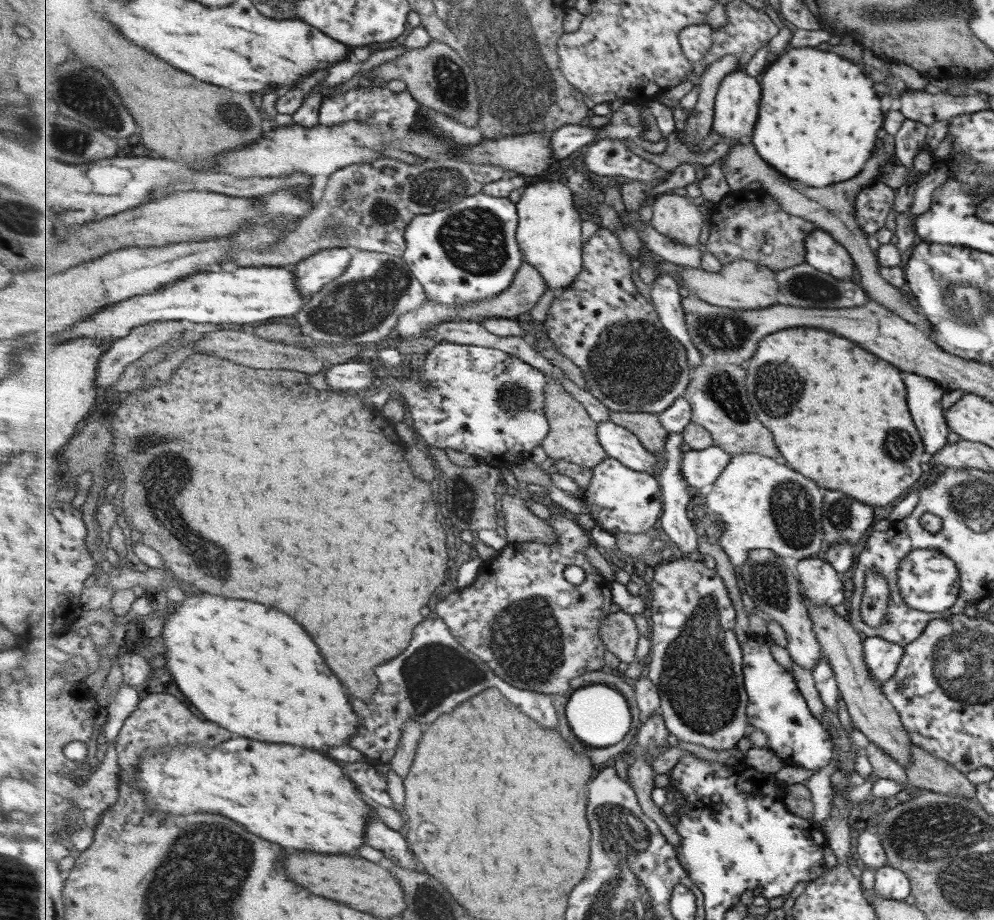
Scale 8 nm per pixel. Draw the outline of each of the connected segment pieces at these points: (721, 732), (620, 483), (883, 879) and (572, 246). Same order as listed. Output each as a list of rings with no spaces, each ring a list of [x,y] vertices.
[[[677,554],[655,567],[652,582],[652,662],[649,677],[660,689],[667,727],[684,742],[721,751],[740,744],[752,727],[744,672],[745,652],[736,636],[738,612],[724,578],[698,559]]]
[[[608,457],[598,464],[592,487],[588,487],[585,503],[591,510],[597,525],[610,534],[630,532],[634,534],[653,533],[663,515],[665,504],[660,476],[656,473],[640,472],[620,462],[617,458]]]
[[[887,864],[875,869],[875,883],[872,891],[888,900],[906,900],[911,894],[911,884],[904,872]]]
[[[540,181],[525,188],[524,194],[518,202],[520,228],[520,246],[524,250],[526,262],[530,262],[540,270],[542,276],[548,280],[548,288],[557,293],[568,290],[584,270],[584,236],[582,236],[582,214],[574,204],[574,192],[561,181]]]

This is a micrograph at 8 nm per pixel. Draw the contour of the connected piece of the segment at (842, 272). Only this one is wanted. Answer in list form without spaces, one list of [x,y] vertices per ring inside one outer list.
[[[816,228],[806,238],[806,262],[824,274],[838,280],[854,280],[854,262],[846,248],[836,241],[830,233]]]

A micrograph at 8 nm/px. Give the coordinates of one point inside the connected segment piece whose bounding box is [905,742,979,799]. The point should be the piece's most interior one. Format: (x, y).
(925, 770)

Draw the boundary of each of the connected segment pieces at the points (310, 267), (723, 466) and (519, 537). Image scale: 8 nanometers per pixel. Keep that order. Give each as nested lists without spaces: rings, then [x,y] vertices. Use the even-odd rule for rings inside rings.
[[[342,246],[318,251],[310,258],[301,260],[298,265],[293,266],[298,274],[296,282],[300,282],[300,292],[311,298],[330,283],[338,280],[352,265],[354,252]]]
[[[712,446],[706,450],[686,451],[682,459],[682,468],[688,484],[697,489],[704,488],[715,482],[728,470],[734,455],[719,446]]]
[[[505,493],[501,503],[509,544],[536,542],[556,545],[559,542],[559,531],[530,509],[518,494]]]

